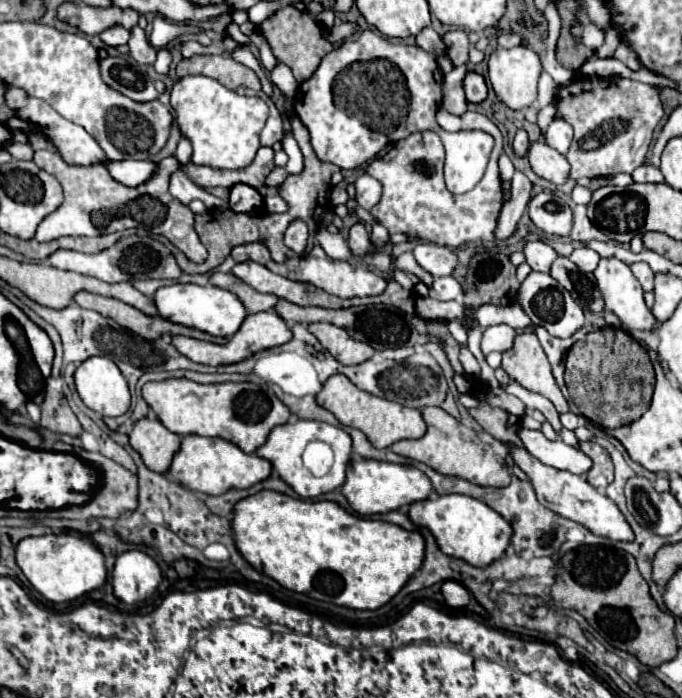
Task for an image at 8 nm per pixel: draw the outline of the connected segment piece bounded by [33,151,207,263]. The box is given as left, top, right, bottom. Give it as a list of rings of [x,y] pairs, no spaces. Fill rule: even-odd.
[[[35,151],[33,163],[37,163],[41,169],[55,175],[65,191],[65,201],[53,215],[47,215],[41,225],[37,227],[35,239],[37,241],[53,241],[65,235],[85,235],[85,237],[97,237],[107,235],[115,231],[123,231],[129,227],[147,227],[151,233],[165,235],[179,251],[183,251],[191,261],[203,263],[207,259],[207,249],[201,245],[197,231],[193,227],[195,219],[187,205],[179,203],[169,193],[169,177],[175,173],[181,163],[175,155],[165,157],[157,163],[153,175],[149,181],[137,185],[137,187],[125,187],[117,183],[103,163],[93,165],[69,165],[61,159],[59,153],[51,151]]]

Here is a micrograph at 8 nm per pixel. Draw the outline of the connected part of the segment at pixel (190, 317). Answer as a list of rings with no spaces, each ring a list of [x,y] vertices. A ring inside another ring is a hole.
[[[175,283],[169,287],[161,287],[155,293],[155,303],[163,319],[179,323],[179,325],[187,325],[187,327],[193,327],[211,335],[219,335],[219,337],[221,335],[233,337],[247,317],[247,309],[241,303],[241,299],[235,293],[215,287],[215,285],[201,287],[201,285],[191,285],[191,283],[189,285]]]

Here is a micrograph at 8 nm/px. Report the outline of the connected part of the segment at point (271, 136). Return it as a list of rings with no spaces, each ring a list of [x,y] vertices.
[[[265,97],[265,101],[269,103],[269,119],[267,119],[267,125],[263,127],[261,131],[261,145],[275,145],[277,141],[283,139],[283,117],[281,113],[277,111],[275,103],[271,101],[271,97]]]

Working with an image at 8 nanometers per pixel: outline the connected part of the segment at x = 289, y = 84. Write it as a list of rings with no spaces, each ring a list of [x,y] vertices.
[[[277,63],[275,65],[275,69],[271,71],[271,81],[281,89],[281,93],[285,93],[289,97],[293,97],[297,87],[299,87],[299,83],[295,81],[291,69],[285,63]]]

